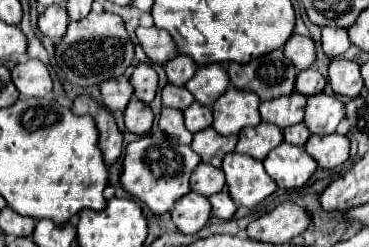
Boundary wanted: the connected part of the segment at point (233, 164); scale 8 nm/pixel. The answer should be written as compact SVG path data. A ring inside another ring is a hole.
M235 151L227 153L221 169L227 177L229 195L239 205L255 207L277 189L275 181L265 173L263 163L249 155L241 155Z

